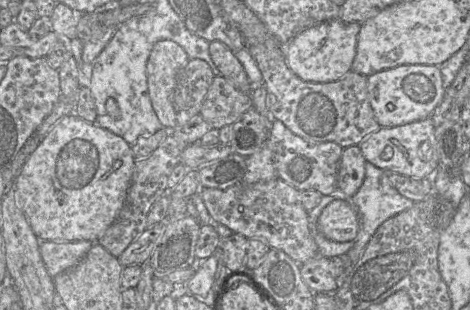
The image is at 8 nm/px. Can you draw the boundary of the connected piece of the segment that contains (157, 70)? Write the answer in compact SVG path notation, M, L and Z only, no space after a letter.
M160 40L152 48L147 61L149 95L153 109L167 130L176 127L173 93L178 73L190 58L185 50L172 40Z

